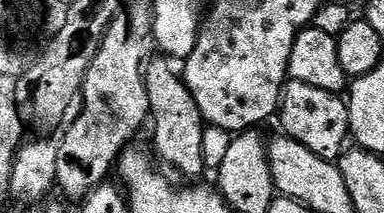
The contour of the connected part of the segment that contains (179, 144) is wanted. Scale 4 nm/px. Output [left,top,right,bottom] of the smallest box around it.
[143,59,205,177]

